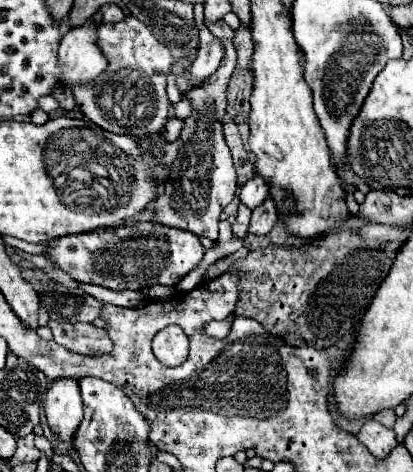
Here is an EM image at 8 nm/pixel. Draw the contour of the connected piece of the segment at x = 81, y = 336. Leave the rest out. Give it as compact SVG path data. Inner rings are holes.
M49 320L47 326L51 328L55 342L71 352L83 356L101 356L113 350L113 342L105 328L97 328L85 322L71 324L71 322L55 322L55 320Z

